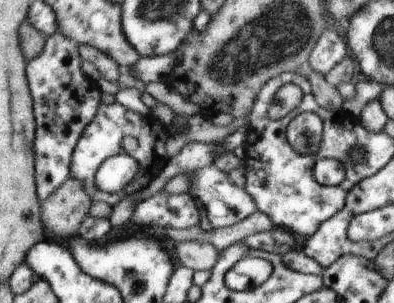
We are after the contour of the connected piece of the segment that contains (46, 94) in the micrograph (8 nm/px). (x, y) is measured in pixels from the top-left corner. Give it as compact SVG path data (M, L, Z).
M54 32L46 38L44 50L26 64L26 78L34 100L36 138L34 138L34 178L36 194L44 202L58 186L70 178L72 150L82 130L94 118L100 106L100 90L80 70L78 46L62 32Z

